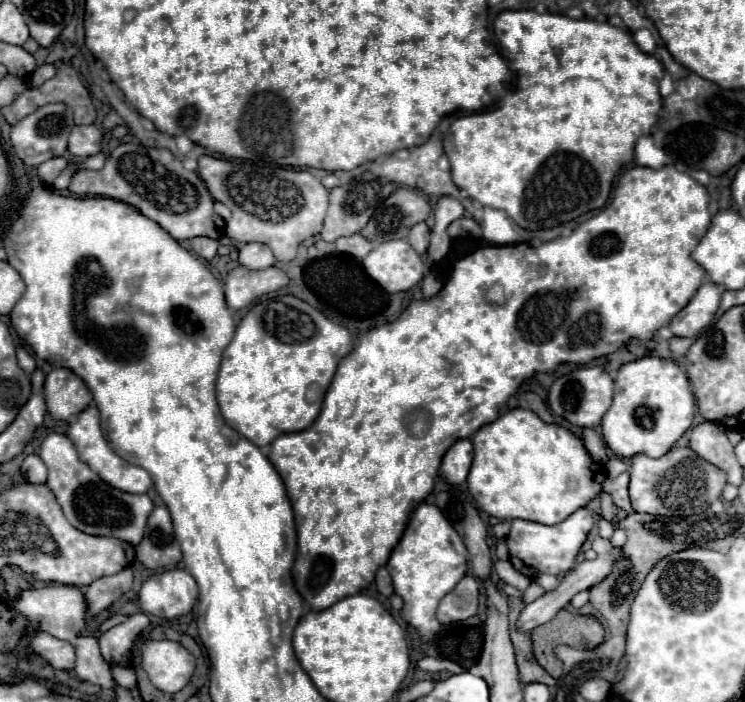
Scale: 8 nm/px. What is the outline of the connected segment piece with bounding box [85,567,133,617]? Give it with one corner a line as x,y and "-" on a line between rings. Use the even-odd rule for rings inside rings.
129,567
117,575
101,577
97,581
93,581
85,591
89,617
95,617
103,609
107,609
111,603
119,601
121,595
125,595
131,587
133,587
133,571
-
121,585
123,585
123,589
121,589

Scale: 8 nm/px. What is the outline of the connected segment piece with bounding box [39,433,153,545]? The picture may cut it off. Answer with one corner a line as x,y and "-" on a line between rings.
61,433
47,435
41,443
39,457
49,469
49,477
45,485
53,491
65,517
75,529
89,535
115,537
131,545
139,545
139,541
143,539
147,517
153,511
153,501
147,495
129,495
125,491
107,485
99,475
95,475
89,469
87,463
79,461
77,451
67,435

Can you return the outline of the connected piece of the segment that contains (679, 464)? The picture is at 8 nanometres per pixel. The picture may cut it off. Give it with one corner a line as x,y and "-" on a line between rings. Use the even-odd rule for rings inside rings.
673,447
659,459
651,459
647,455
631,457
631,481
629,481
629,497
633,509
649,515
693,515
701,509
709,507
715,499
721,497
725,487
725,471
705,463
693,449
689,447
-
669,485
669,491
659,487

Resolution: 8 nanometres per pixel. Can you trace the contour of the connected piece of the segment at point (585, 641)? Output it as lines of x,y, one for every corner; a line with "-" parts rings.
561,609
549,623
535,627
531,631
535,659
555,677
561,677
561,667
557,667
557,657
553,649
561,643
567,643
575,649
595,649
605,639
603,625
589,615
573,615
567,609

